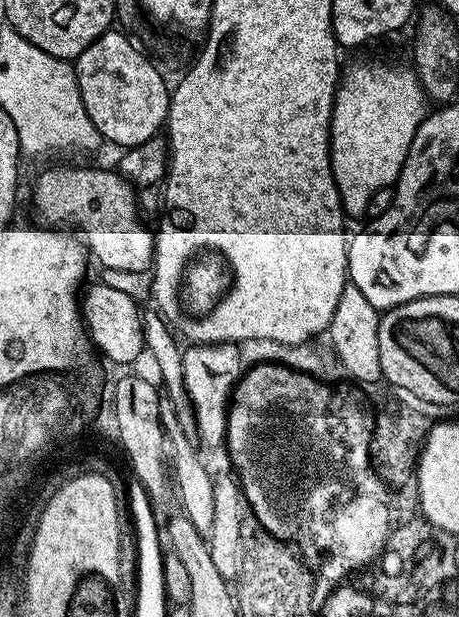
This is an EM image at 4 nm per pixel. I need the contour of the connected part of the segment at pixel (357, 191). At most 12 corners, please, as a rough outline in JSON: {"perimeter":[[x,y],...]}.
{"perimeter":[[345,68],[330,168],[347,216],[393,188],[428,114],[413,70]]}

